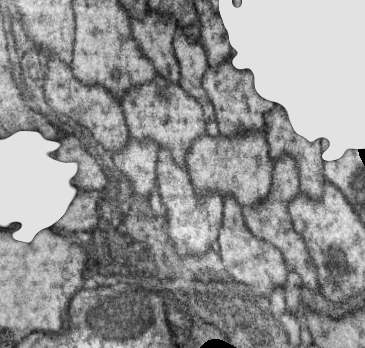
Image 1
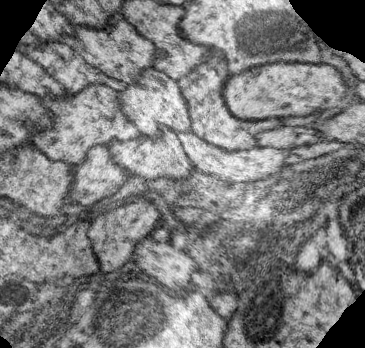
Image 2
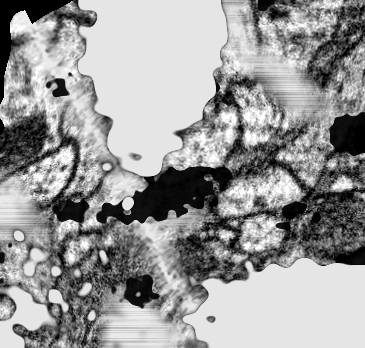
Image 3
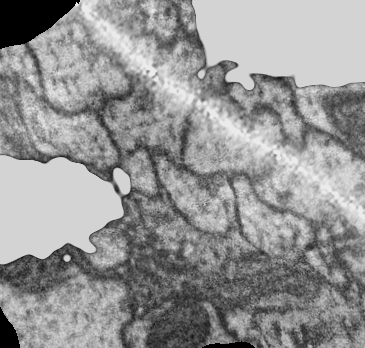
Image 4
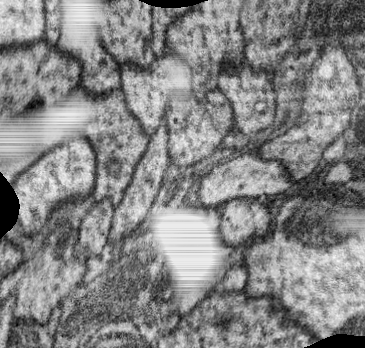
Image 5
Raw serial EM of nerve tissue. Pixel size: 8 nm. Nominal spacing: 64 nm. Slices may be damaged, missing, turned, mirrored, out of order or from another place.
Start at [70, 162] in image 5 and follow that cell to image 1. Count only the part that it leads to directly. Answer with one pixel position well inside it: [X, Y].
[346, 256]

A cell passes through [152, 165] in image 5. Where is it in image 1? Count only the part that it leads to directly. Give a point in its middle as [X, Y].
[249, 261]

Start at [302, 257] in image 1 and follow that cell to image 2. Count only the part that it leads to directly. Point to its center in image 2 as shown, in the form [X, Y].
[202, 92]

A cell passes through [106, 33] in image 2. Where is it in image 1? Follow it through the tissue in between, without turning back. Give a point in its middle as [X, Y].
[240, 97]

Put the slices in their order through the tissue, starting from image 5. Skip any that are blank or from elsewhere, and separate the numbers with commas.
5, 3, 2, 4, 1

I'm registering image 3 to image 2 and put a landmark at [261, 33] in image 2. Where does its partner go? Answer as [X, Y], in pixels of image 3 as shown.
[19, 148]

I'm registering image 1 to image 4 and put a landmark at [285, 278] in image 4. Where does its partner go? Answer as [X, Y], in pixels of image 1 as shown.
[242, 298]

